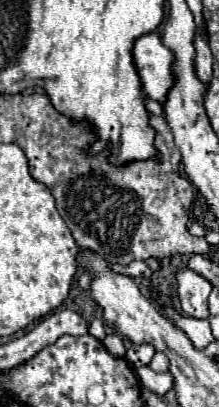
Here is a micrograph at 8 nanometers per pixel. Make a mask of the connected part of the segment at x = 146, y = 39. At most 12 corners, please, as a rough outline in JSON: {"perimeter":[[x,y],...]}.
{"perimeter":[[158,32],[134,42],[148,98],[164,102],[176,84],[174,52]]}

